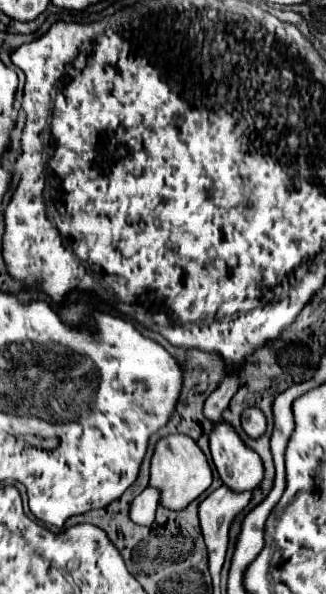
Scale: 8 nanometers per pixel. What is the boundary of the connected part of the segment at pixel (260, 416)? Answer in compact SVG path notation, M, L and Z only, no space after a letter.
M249 407L243 411L243 431L249 435L249 437L261 437L267 429L267 419L265 419L265 413L259 409L259 407Z

